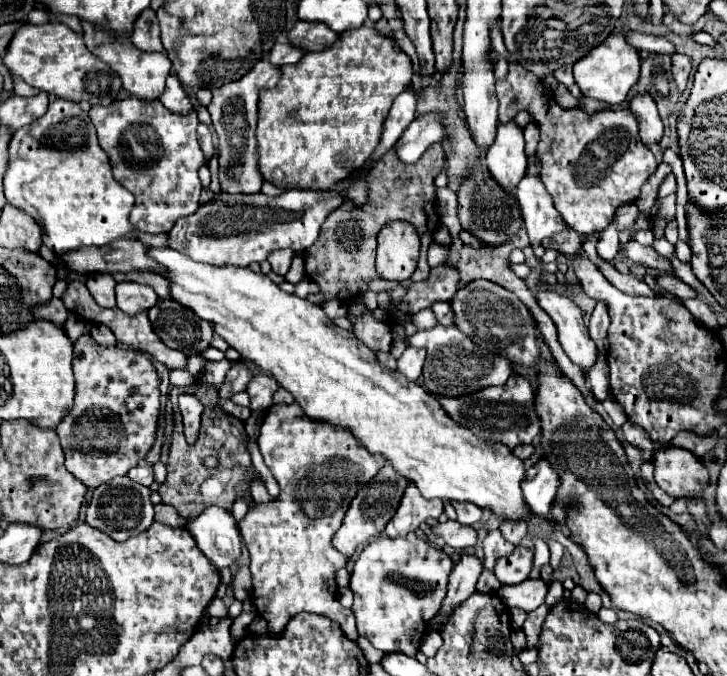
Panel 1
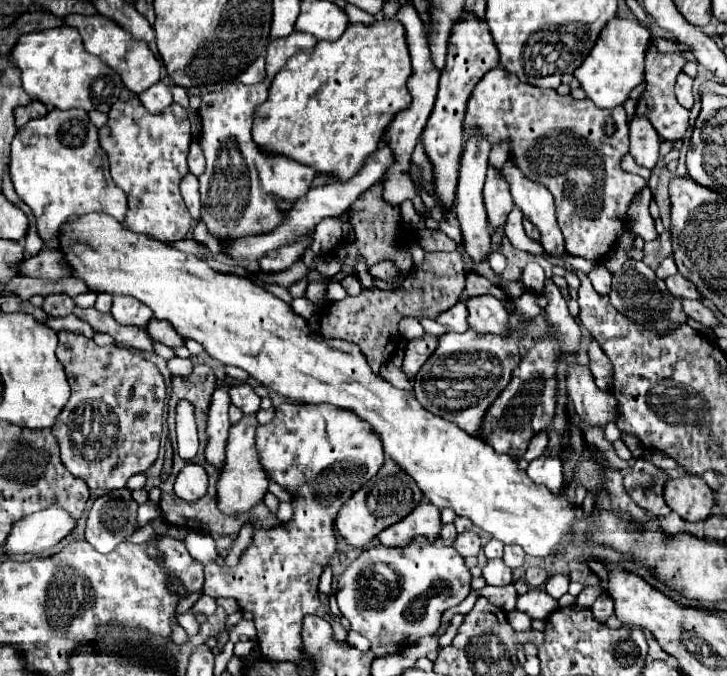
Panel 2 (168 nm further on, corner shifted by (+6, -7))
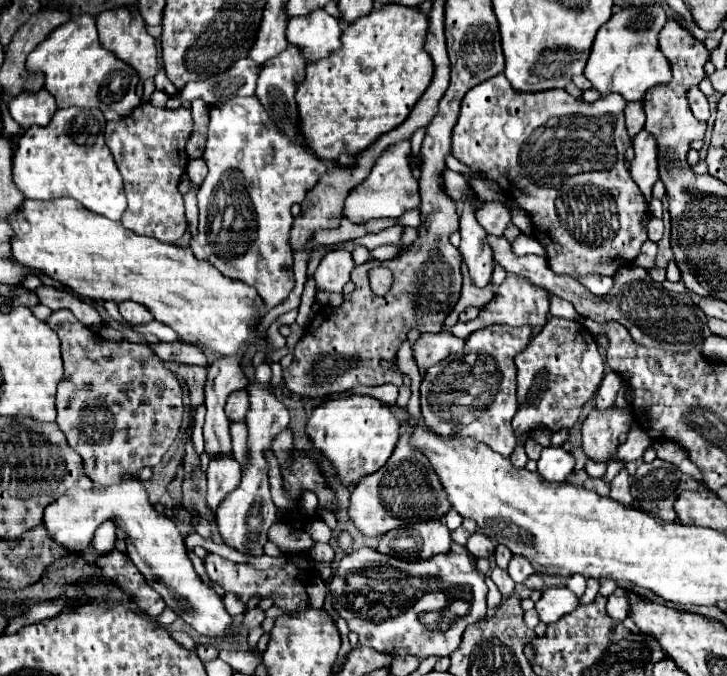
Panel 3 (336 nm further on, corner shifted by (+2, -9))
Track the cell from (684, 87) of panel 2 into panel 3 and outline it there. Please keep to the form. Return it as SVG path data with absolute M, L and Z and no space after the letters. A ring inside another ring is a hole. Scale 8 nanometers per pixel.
M695 87L689 91L689 103L691 103L691 111L695 117L699 117L701 121L707 121L709 119L709 103L707 103L707 97Z

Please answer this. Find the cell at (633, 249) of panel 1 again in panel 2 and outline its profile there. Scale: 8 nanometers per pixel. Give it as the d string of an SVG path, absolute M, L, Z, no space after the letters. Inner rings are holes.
M675 273L675 275L667 277L667 279L665 279L665 285L667 285L667 289L669 289L669 291L671 291L675 297L701 299L701 295L697 293L695 285L693 285L689 279L685 279L681 273Z

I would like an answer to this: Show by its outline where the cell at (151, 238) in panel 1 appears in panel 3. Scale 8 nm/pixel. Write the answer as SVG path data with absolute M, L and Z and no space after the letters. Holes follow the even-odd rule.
M67 107L57 109L45 127L29 127L15 151L13 177L25 197L51 199L73 197L89 211L119 221L127 209L121 173L105 145L105 119L99 109Z

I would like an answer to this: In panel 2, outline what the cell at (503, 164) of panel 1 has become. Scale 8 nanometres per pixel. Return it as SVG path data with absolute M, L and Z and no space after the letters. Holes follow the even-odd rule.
M489 165L489 169L487 169L483 197L485 197L485 209L487 209L491 227L501 227L513 209L513 201L511 201L511 193L509 193L509 183L505 181L503 173L493 165Z

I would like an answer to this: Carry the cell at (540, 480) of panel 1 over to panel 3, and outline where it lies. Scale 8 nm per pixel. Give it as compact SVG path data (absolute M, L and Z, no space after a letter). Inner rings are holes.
M545 447L539 461L539 475L547 481L565 481L575 465L573 455L565 447Z

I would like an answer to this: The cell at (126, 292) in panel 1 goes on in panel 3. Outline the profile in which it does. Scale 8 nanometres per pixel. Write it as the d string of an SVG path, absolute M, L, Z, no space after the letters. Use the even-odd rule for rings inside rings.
M131 301L119 303L119 313L123 315L125 321L135 323L135 325L145 325L145 323L153 321L153 315L147 311L147 307L143 307L139 303L131 303Z

